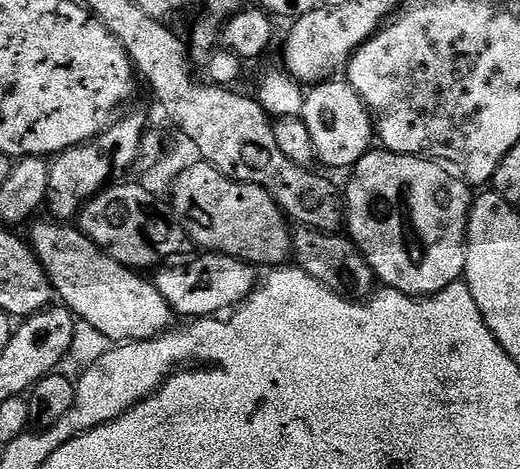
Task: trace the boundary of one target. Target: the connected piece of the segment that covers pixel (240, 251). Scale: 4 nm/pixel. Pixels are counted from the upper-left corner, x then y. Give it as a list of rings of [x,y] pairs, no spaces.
[[[206,163],[191,165],[175,181],[173,212],[200,250],[239,257],[256,267],[283,267],[292,256],[288,218],[265,190],[234,181]]]

